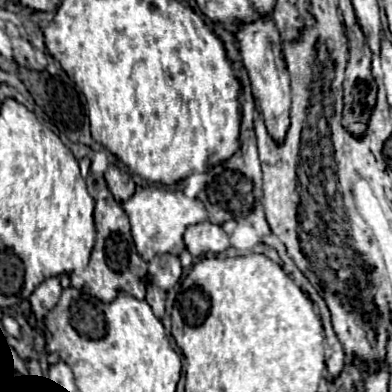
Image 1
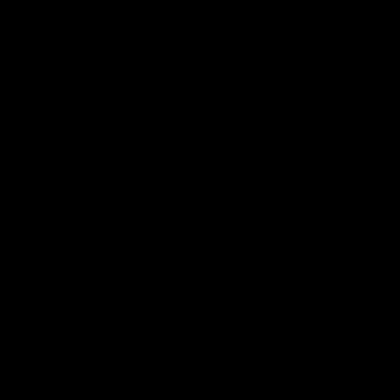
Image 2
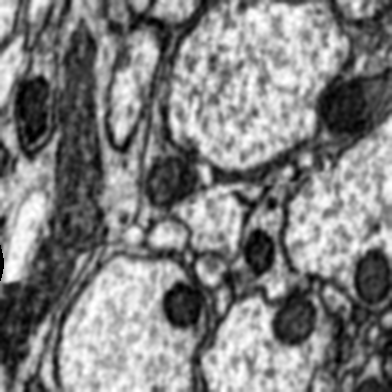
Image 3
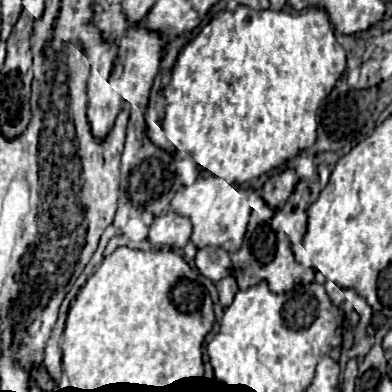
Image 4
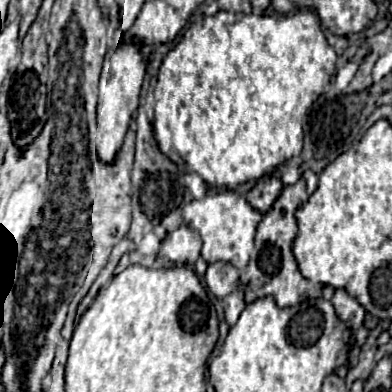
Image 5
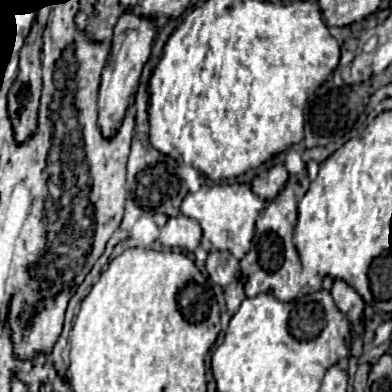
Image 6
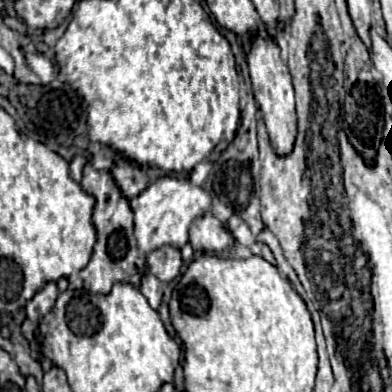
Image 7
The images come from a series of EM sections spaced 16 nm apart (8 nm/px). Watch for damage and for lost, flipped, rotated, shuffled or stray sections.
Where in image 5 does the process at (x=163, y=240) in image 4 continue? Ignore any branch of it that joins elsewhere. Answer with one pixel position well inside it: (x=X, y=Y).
(x=181, y=246)

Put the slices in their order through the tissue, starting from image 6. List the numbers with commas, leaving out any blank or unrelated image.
6, 1, 4, 3, 5, 7

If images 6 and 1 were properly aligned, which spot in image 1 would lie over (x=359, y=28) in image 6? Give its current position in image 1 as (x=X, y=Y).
(x=23, y=12)

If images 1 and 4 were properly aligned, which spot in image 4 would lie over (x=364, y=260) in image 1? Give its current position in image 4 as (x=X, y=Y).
(x=30, y=254)

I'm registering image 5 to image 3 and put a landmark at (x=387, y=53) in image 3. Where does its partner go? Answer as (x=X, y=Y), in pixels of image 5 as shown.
(x=371, y=67)

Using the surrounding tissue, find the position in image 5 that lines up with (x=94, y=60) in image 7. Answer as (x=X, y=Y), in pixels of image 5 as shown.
(x=299, y=76)

